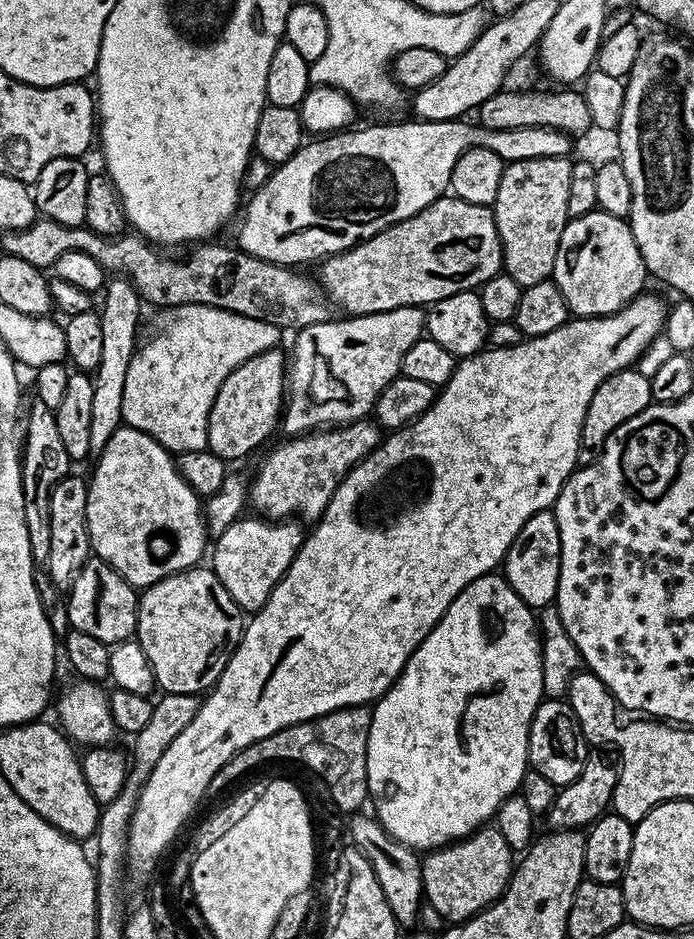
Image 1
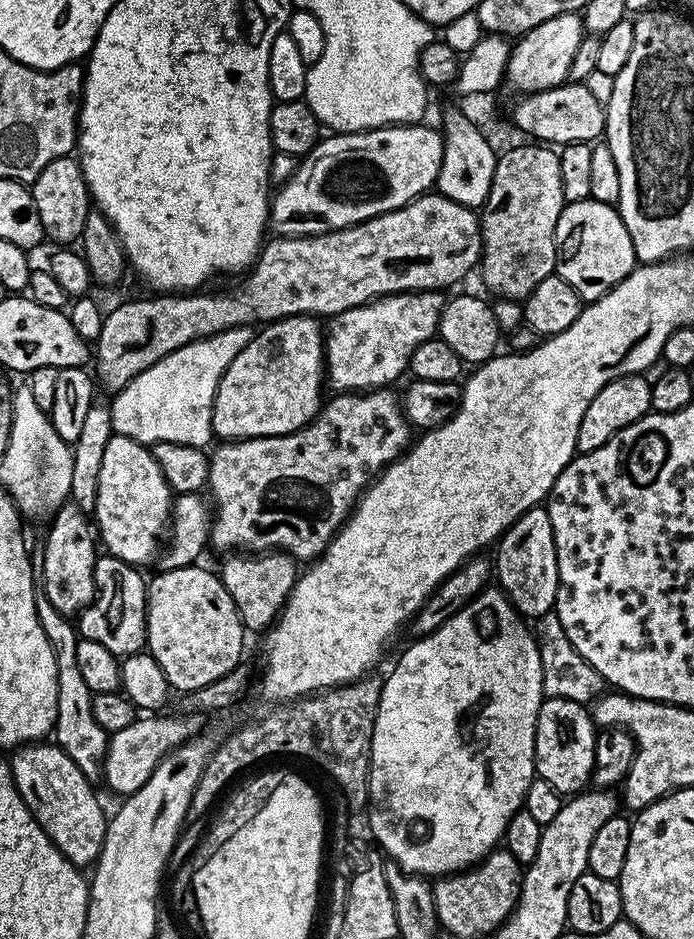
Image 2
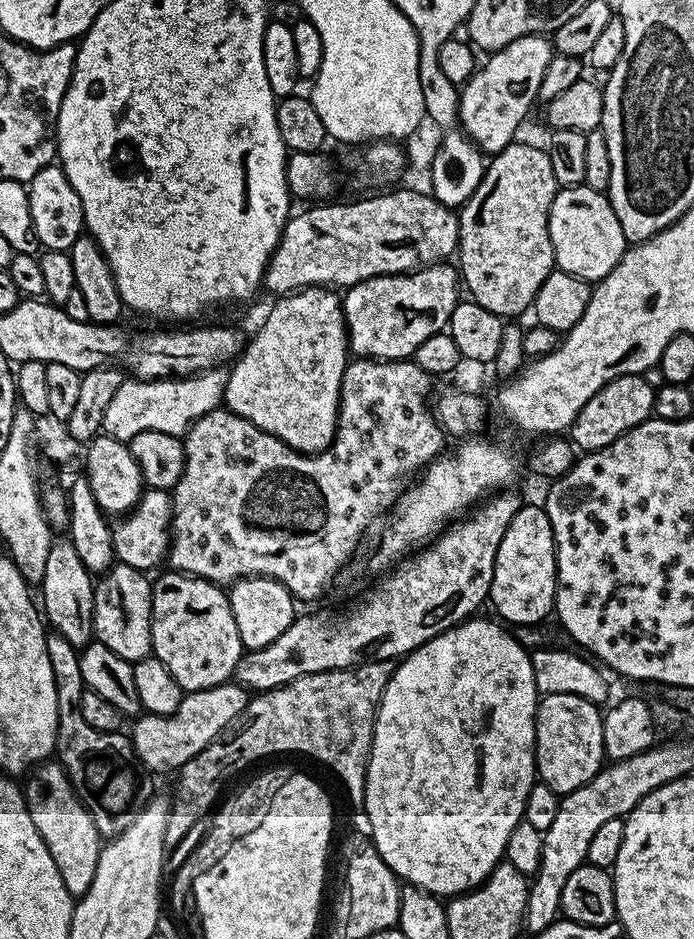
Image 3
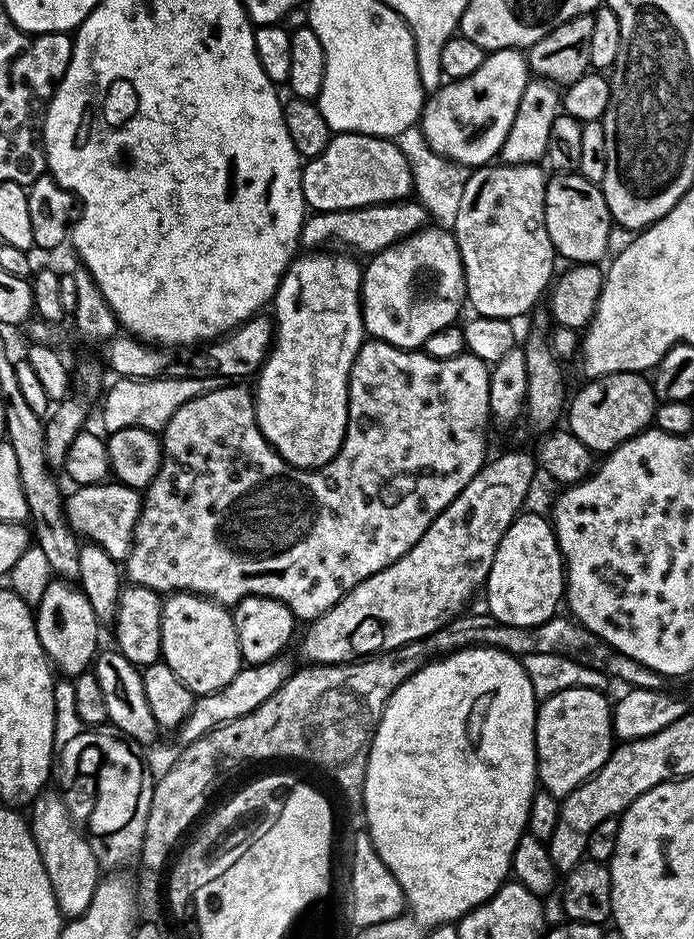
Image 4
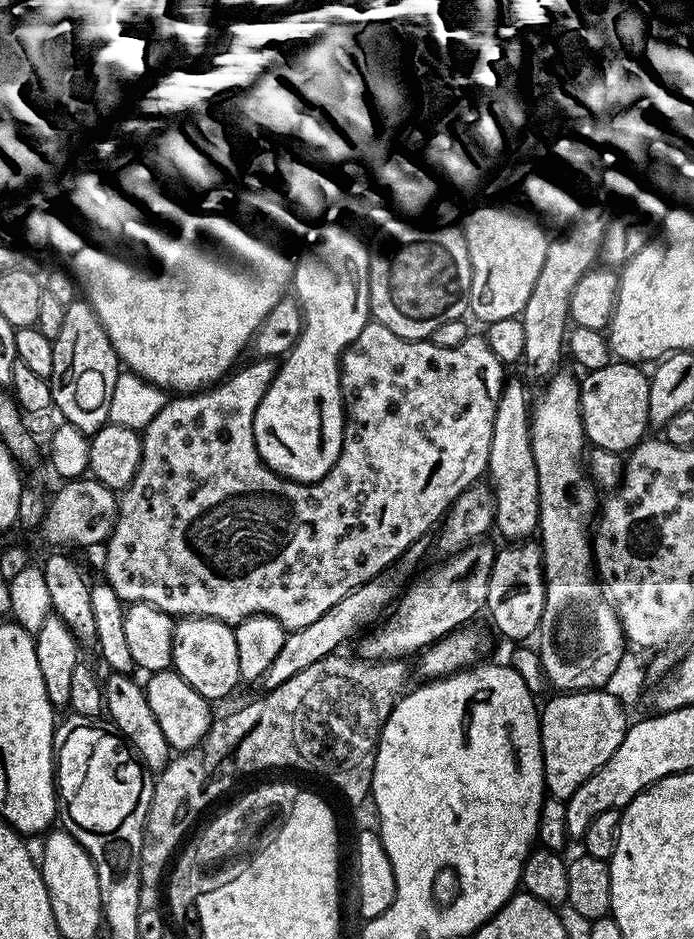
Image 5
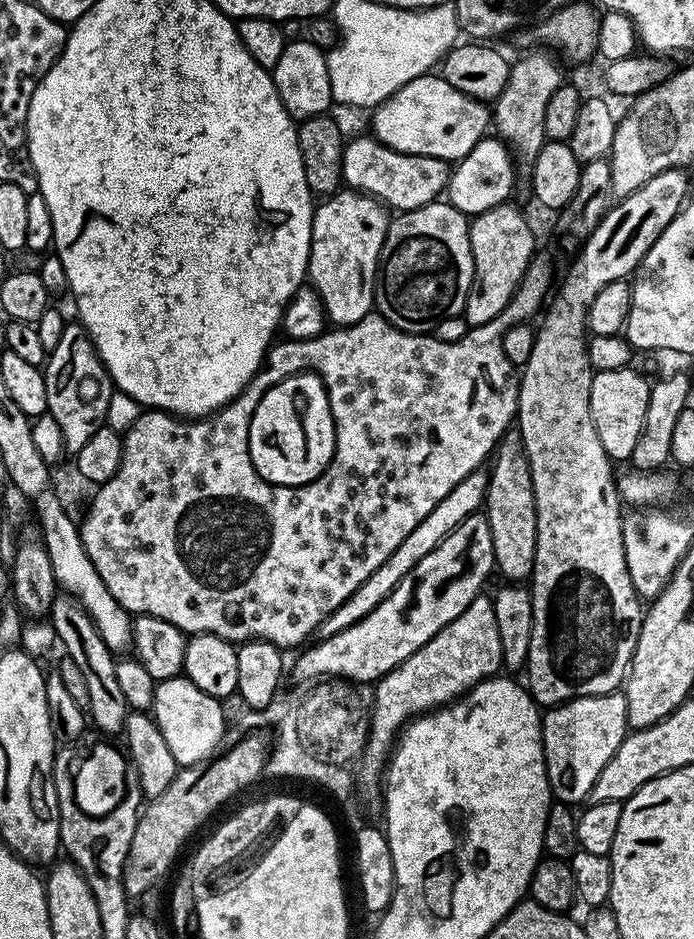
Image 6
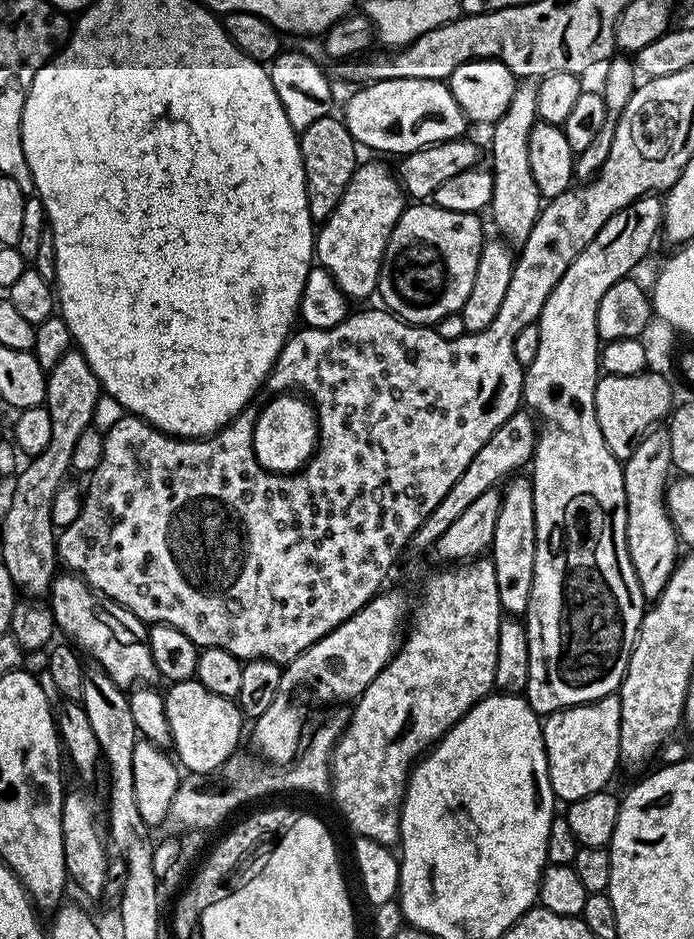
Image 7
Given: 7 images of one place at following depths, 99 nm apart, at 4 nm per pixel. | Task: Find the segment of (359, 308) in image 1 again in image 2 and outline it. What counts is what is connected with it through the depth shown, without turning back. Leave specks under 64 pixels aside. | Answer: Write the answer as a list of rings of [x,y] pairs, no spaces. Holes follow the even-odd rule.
[[[425,194],[419,196],[416,200],[411,200],[410,203],[406,206],[402,206],[398,210],[390,210],[386,214],[378,214],[366,222],[355,224],[349,228],[343,228],[337,232],[323,232],[317,236],[276,236],[275,238],[269,239],[267,243],[261,247],[259,256],[256,257],[250,271],[247,273],[247,276],[249,276],[244,286],[238,289],[237,292],[204,292],[208,290],[200,290],[195,294],[147,294],[148,296],[142,297],[141,300],[128,300],[125,304],[118,305],[113,312],[109,311],[104,317],[102,334],[99,340],[95,341],[94,344],[94,364],[96,360],[96,372],[94,368],[94,376],[98,381],[99,387],[101,384],[109,394],[115,394],[122,391],[131,380],[138,378],[138,374],[142,374],[142,370],[146,370],[150,366],[154,366],[154,362],[166,358],[166,354],[170,354],[174,350],[178,350],[182,346],[186,346],[195,340],[205,340],[207,336],[220,334],[222,330],[263,326],[265,324],[271,324],[273,320],[280,320],[283,316],[331,318],[338,314],[342,314],[346,310],[350,310],[354,306],[369,304],[371,300],[376,300],[380,296],[393,296],[399,292],[434,292],[437,290],[448,290],[451,284],[456,284],[459,280],[466,279],[471,272],[473,275],[474,269],[480,263],[480,254],[483,251],[484,243],[482,242],[482,234],[480,233],[479,215],[477,215],[473,209],[462,206],[458,202],[454,202],[450,198],[446,198],[439,194]]]

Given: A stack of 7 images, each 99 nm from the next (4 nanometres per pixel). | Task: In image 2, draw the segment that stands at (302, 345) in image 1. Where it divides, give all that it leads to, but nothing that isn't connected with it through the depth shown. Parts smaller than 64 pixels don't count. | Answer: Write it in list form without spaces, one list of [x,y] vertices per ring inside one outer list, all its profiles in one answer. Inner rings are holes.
[[[443,291],[434,292],[399,292],[393,296],[380,296],[369,304],[354,306],[342,314],[331,317],[326,324],[326,339],[324,341],[324,363],[326,365],[326,380],[336,387],[337,393],[363,392],[377,388],[388,388],[408,372],[408,363],[422,342],[433,339],[440,326],[440,315],[446,303]]]

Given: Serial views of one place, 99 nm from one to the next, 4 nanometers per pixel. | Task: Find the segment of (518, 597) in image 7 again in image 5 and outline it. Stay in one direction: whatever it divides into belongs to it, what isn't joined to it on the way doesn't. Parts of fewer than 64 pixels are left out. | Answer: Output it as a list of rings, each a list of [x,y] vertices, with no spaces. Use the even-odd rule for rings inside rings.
[[[505,379],[504,389],[498,398],[498,410],[494,412],[494,430],[490,438],[490,458],[486,469],[494,498],[494,528],[508,542],[524,542],[537,535],[540,527],[540,495],[538,494],[538,466],[534,466],[532,449],[532,409],[528,404],[529,385],[523,379]]]

